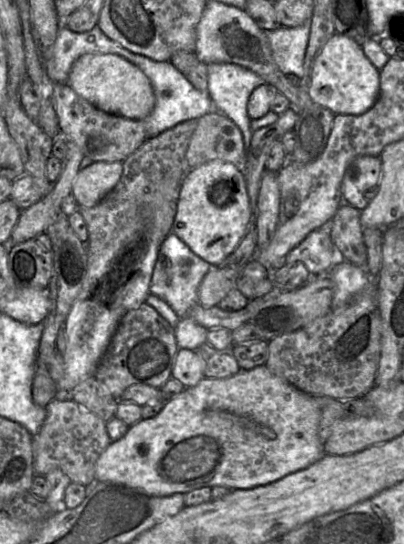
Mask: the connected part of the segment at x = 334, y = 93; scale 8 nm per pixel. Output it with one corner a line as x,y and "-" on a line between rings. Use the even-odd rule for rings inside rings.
335,33
318,53
310,74
312,101
334,114
361,115
373,107
380,92
380,71
354,40

